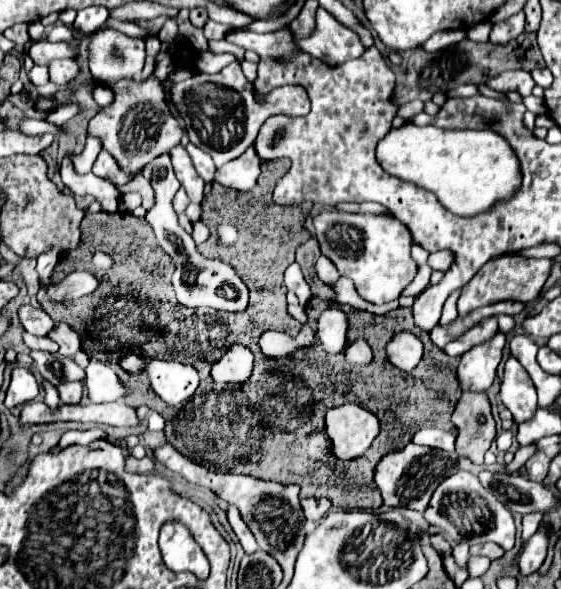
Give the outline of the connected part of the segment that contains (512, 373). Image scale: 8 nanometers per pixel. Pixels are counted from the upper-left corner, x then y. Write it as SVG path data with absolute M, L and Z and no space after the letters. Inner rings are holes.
M508 358L504 364L500 398L518 424L530 420L532 412L536 410L536 388L532 388L528 372L524 372L522 364L516 358Z

